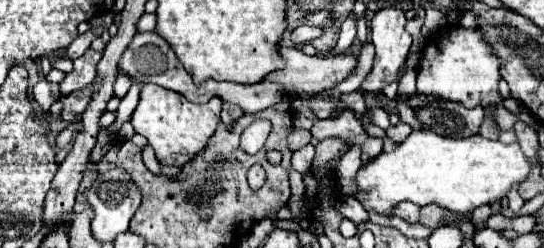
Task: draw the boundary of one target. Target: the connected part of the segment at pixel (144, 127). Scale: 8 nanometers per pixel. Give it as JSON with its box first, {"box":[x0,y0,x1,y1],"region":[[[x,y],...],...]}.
{"box":[131,83,221,167],"region":[[[147,83],[141,91],[141,101],[131,115],[131,123],[135,131],[147,137],[149,145],[155,151],[155,157],[161,165],[177,165],[183,167],[191,159],[195,159],[213,137],[219,121],[221,121],[221,99],[213,97],[205,105],[189,103],[181,93],[163,89],[159,85]]]}

